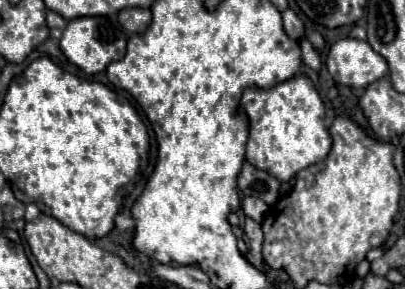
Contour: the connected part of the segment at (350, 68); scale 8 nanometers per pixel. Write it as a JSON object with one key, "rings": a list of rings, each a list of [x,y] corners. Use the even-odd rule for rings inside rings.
{"rings":[[[345,37],[331,45],[327,69],[337,83],[349,87],[367,87],[387,75],[387,61],[371,49],[367,41]],[[345,47],[351,47],[345,53]]]}

